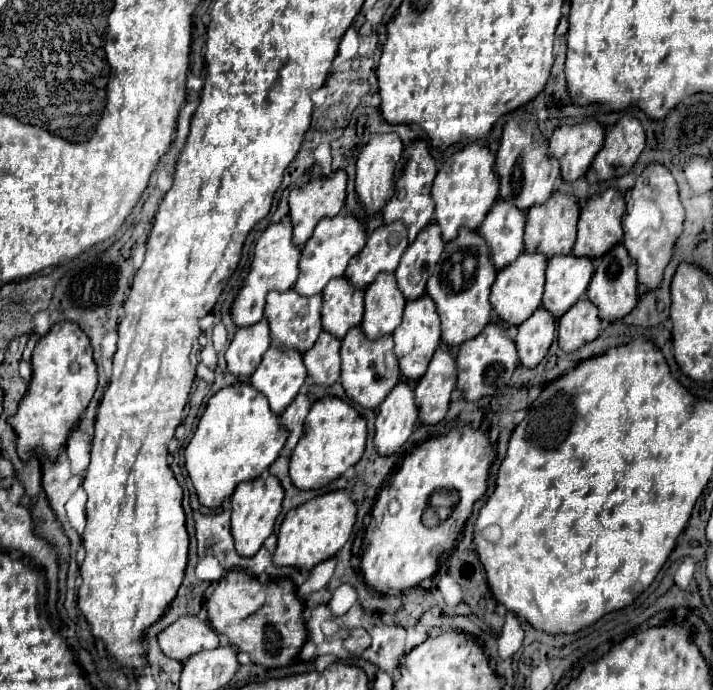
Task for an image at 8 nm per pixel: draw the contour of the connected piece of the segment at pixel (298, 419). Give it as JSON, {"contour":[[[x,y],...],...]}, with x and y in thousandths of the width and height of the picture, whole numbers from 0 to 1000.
{"contour":[[[424,568],[424,571],[418,571],[418,574],[412,577],[412,583],[410,583],[410,586],[401,591],[401,597],[396,600],[396,614],[393,614],[393,617],[396,617],[396,623],[404,626],[404,638],[401,638],[401,643],[398,643],[398,658],[401,658],[401,661],[410,658],[415,641],[418,641],[421,632],[424,632],[424,617],[426,617],[426,606],[429,606],[432,594],[435,594],[435,580],[432,580],[432,574]]]}

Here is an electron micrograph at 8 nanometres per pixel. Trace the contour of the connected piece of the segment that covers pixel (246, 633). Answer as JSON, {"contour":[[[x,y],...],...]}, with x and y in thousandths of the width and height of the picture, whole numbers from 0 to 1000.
{"contour":[[[317,829],[306,849],[300,852],[297,864],[292,867],[292,899],[297,910],[306,919],[314,919],[323,930],[323,936],[334,939],[337,945],[351,948],[351,957],[356,962],[365,962],[370,968],[396,968],[404,965],[410,957],[415,957],[424,933],[429,930],[429,910],[426,910],[426,875],[415,867],[415,852],[407,841],[393,843],[365,843],[356,835],[348,835],[345,829]]]}

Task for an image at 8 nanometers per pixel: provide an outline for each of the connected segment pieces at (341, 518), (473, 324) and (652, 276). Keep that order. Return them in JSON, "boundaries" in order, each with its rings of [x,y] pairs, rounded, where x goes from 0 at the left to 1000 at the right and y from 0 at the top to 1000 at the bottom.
{"boundaries":[[[[471,710],[454,719],[446,719],[407,739],[398,748],[396,762],[390,768],[390,791],[381,800],[381,812],[387,820],[438,826],[443,817],[460,809],[468,809],[480,797],[480,791],[491,780],[496,757],[499,757],[499,730],[491,725],[488,710]]],[[[648,333],[640,348],[623,357],[612,394],[600,406],[597,426],[603,426],[612,441],[614,458],[620,464],[620,496],[626,501],[640,504],[648,496],[668,490],[687,467],[690,443],[684,438],[684,429],[693,403],[696,391],[693,386],[687,386],[682,351],[676,351],[676,342],[670,336]]],[[[912,238],[895,258],[884,278],[875,313],[875,348],[884,374],[895,386],[895,409],[906,420],[920,420],[928,412],[931,388],[942,377],[945,357],[959,333],[962,307],[951,287],[951,270],[940,246],[928,238]]]]}

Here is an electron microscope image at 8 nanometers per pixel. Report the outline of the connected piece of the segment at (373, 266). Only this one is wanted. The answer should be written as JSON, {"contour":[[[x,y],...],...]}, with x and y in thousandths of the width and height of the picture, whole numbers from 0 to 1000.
{"contour":[[[564,322],[536,325],[522,336],[505,362],[502,374],[491,380],[485,403],[502,420],[513,420],[533,394],[553,394],[572,357],[569,330]]]}

